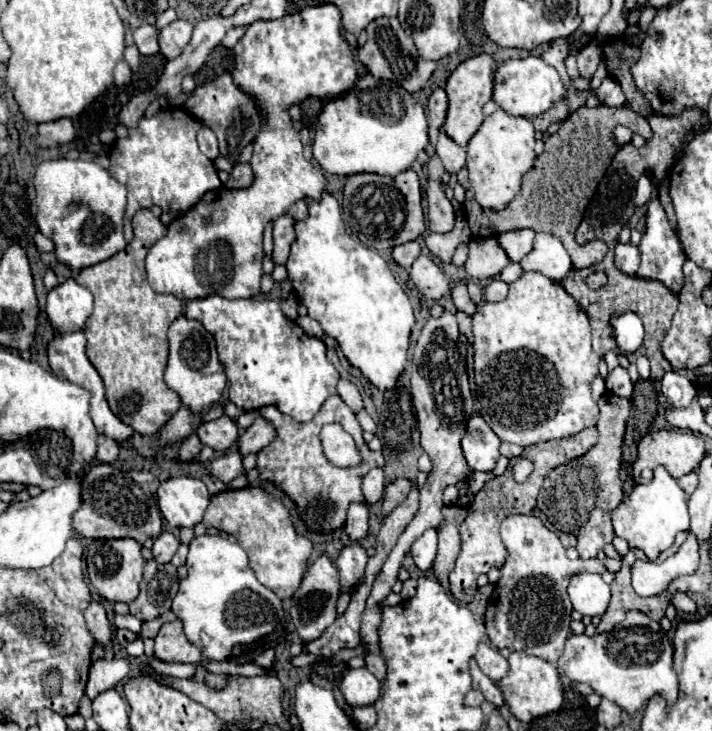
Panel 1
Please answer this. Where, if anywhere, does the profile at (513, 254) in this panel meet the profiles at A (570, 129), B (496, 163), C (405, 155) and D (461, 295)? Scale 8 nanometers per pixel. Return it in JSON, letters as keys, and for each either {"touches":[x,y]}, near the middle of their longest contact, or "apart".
{"A":{"touches":[515,230]},"B":"apart","C":"apart","D":"apart"}

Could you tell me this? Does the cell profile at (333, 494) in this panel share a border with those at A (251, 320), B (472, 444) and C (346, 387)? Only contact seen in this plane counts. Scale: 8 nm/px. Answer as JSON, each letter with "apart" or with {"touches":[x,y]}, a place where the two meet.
{"A":{"touches":[292,416]},"B":"apart","C":{"touches":[345,403]}}

